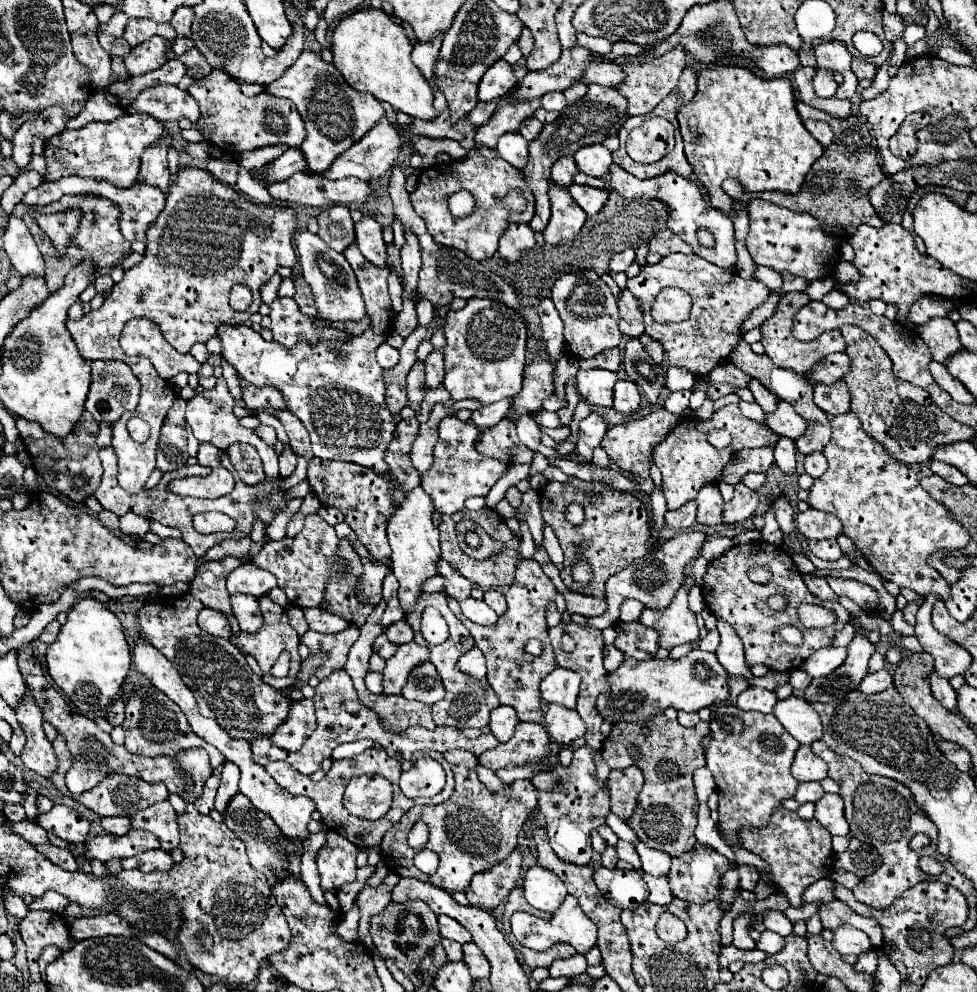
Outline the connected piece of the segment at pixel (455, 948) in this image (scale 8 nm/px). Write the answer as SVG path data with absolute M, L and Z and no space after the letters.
M443 940L443 948L447 952L447 960L463 960L463 950L461 950L461 944L457 942L451 942L451 940Z

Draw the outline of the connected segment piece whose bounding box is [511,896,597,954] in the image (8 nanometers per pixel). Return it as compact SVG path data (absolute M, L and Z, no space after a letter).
M567 896L559 910L553 912L553 918L549 922L537 918L533 914L527 914L527 912L515 912L511 916L511 932L523 946L533 948L533 950L547 950L557 942L567 942L579 954L587 954L597 944L597 940L595 940L595 924L591 924L591 920L587 920L587 916L583 916L583 910L579 908L575 896Z

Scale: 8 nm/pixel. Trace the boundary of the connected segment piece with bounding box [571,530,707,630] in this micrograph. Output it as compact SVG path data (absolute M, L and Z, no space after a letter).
M703 530L683 532L683 534L677 534L675 538L667 540L659 550L649 552L647 556L643 556L643 562L635 560L625 570L617 572L615 576L611 576L607 580L607 602L609 602L609 608L607 608L607 612L603 616L587 618L580 614L572 614L572 620L578 624L583 624L583 626L593 626L593 628L605 630L605 628L613 626L619 620L619 606L627 598L635 598L635 600L643 602L649 608L665 608L673 600L673 596L679 590L679 586L683 584L683 568L685 568L685 564L699 554L699 546L705 540L707 540L707 534Z

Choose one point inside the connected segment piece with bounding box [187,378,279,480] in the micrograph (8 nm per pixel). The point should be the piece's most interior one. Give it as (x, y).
(210, 414)

